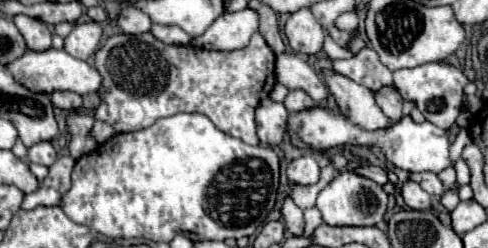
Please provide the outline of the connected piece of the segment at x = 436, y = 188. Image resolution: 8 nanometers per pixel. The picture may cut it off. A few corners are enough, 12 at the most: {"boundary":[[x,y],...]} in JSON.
{"boundary":[[429,172],[411,174],[409,180],[421,184],[429,194],[441,196],[445,192],[443,182],[437,174]]}

